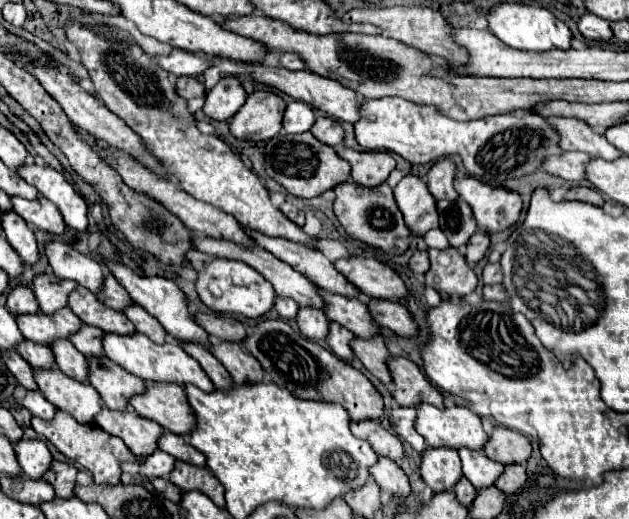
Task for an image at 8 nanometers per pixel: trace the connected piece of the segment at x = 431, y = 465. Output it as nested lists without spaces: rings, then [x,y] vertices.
[[[428,448],[422,456],[420,472],[434,492],[452,490],[464,476],[460,456],[458,452],[450,452],[450,448]]]

